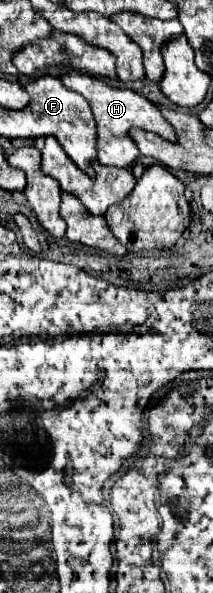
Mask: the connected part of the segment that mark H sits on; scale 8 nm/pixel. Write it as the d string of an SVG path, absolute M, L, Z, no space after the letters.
M73 71L71 75L61 79L65 87L69 87L71 91L77 91L79 95L83 95L93 111L93 117L97 121L97 161L101 165L109 165L109 167L119 167L119 169L127 169L131 165L135 165L137 157L139 157L139 149L135 145L135 141L129 137L129 129L145 129L151 133L157 133L159 137L167 139L167 141L175 141L177 143L177 135L175 129L169 125L169 121L161 115L161 111L147 101L145 97L137 95L131 89L117 89L117 87L109 87L99 79L93 79L81 71Z

